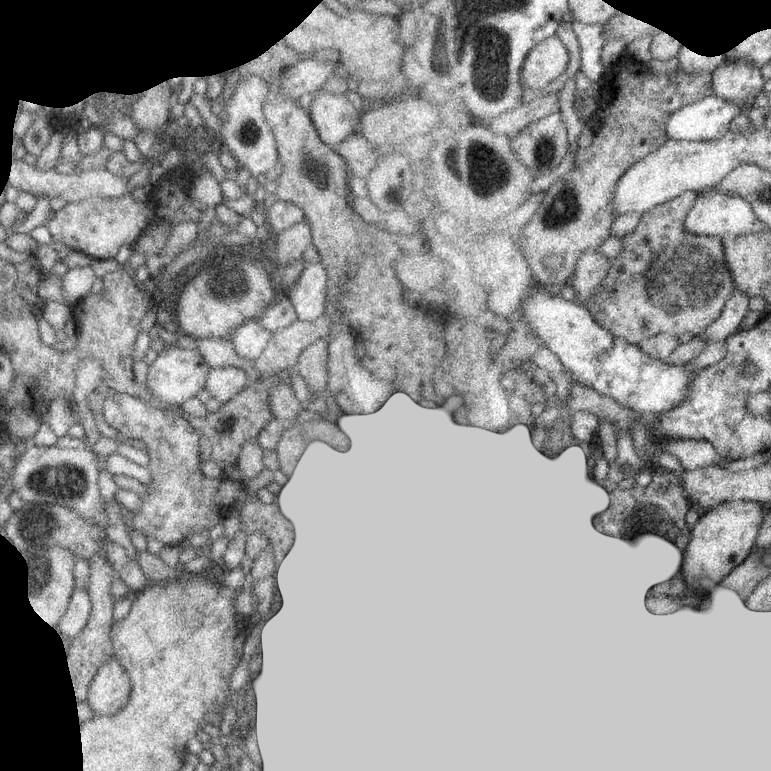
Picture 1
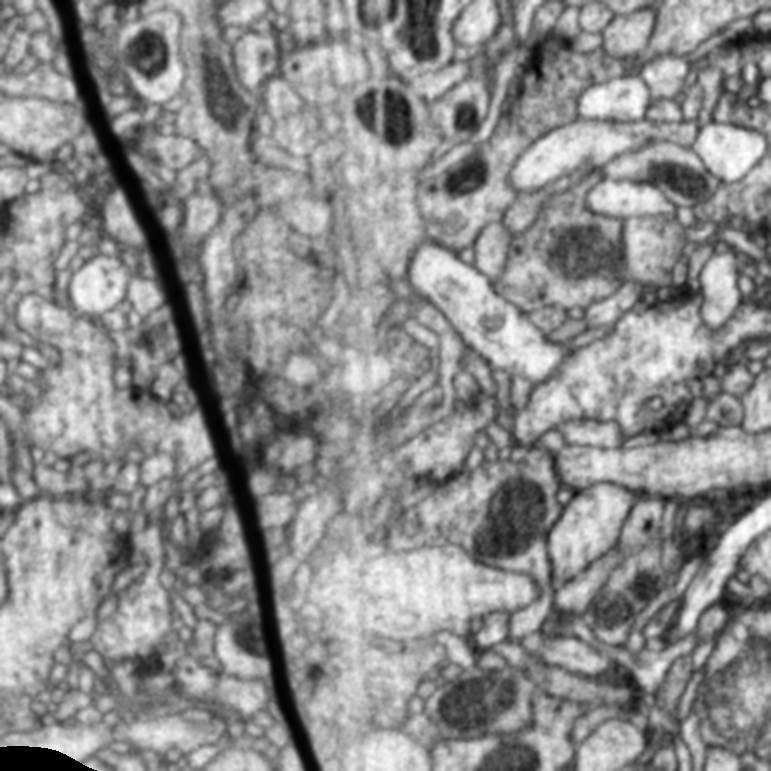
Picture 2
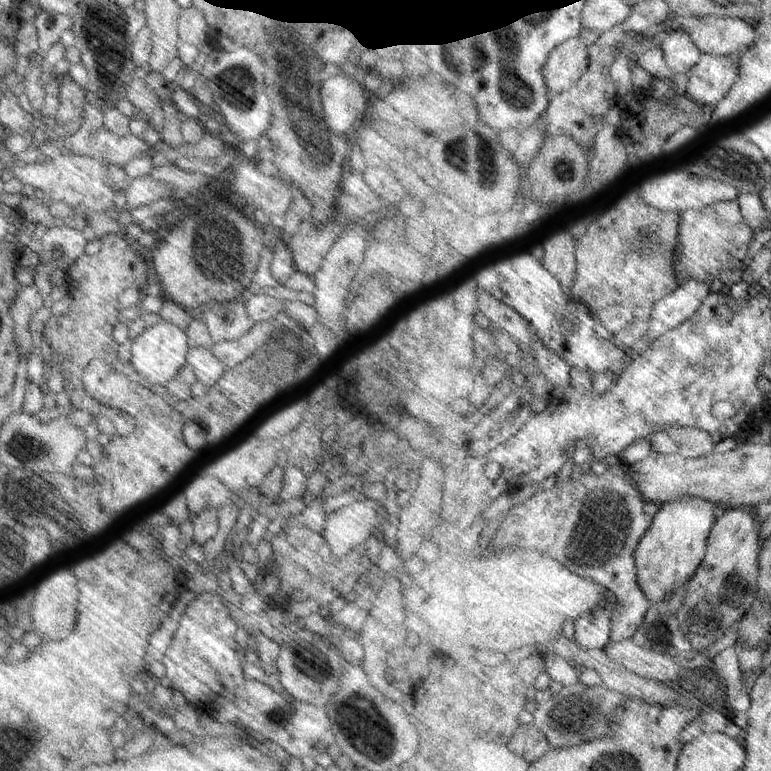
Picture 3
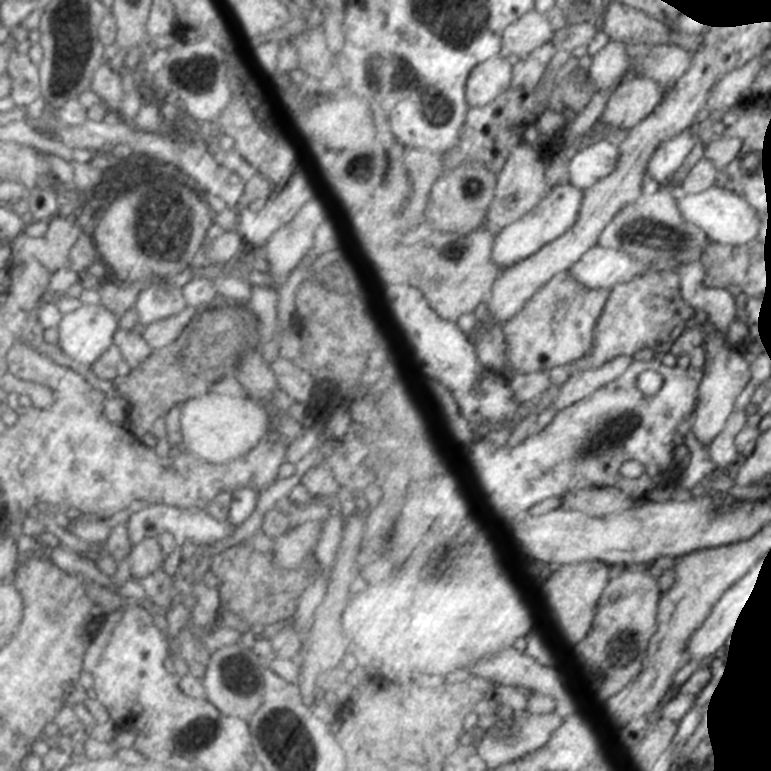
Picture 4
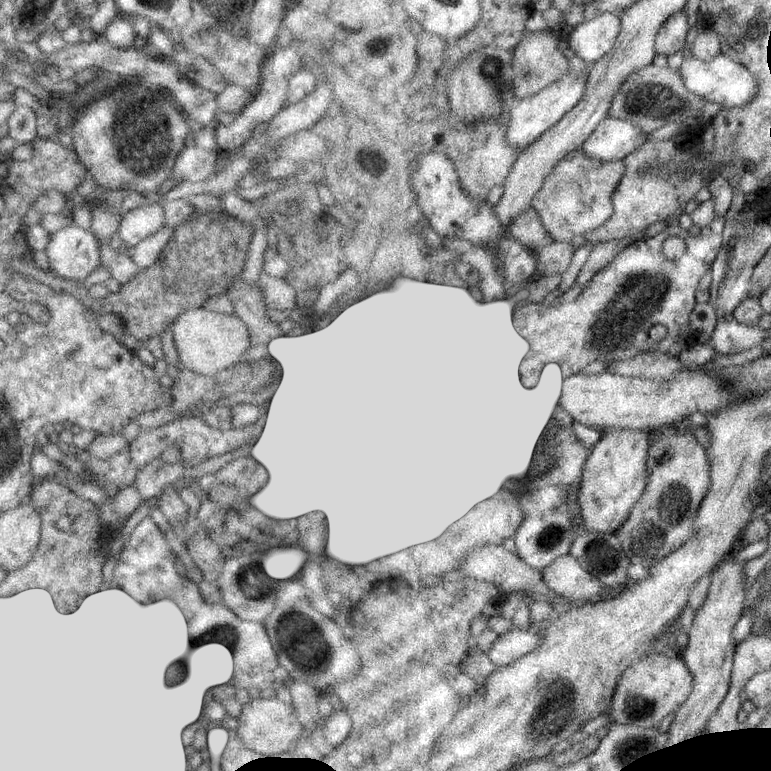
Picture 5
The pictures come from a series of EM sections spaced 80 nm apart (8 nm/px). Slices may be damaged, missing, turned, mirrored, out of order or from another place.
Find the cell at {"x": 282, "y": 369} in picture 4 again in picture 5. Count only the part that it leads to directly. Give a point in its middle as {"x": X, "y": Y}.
{"x": 278, "y": 295}

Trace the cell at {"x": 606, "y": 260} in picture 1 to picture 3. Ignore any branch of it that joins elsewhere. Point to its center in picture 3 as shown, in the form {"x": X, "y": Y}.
{"x": 560, "y": 246}

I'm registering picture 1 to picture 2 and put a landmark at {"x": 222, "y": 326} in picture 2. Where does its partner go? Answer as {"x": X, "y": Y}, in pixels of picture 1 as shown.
{"x": 348, "y": 381}

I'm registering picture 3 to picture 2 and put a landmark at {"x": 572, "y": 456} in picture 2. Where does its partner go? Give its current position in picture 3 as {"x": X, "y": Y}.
{"x": 658, "y": 466}

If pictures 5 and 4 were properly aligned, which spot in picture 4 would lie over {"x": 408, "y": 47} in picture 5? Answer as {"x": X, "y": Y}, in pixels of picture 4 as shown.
{"x": 390, "y": 168}

